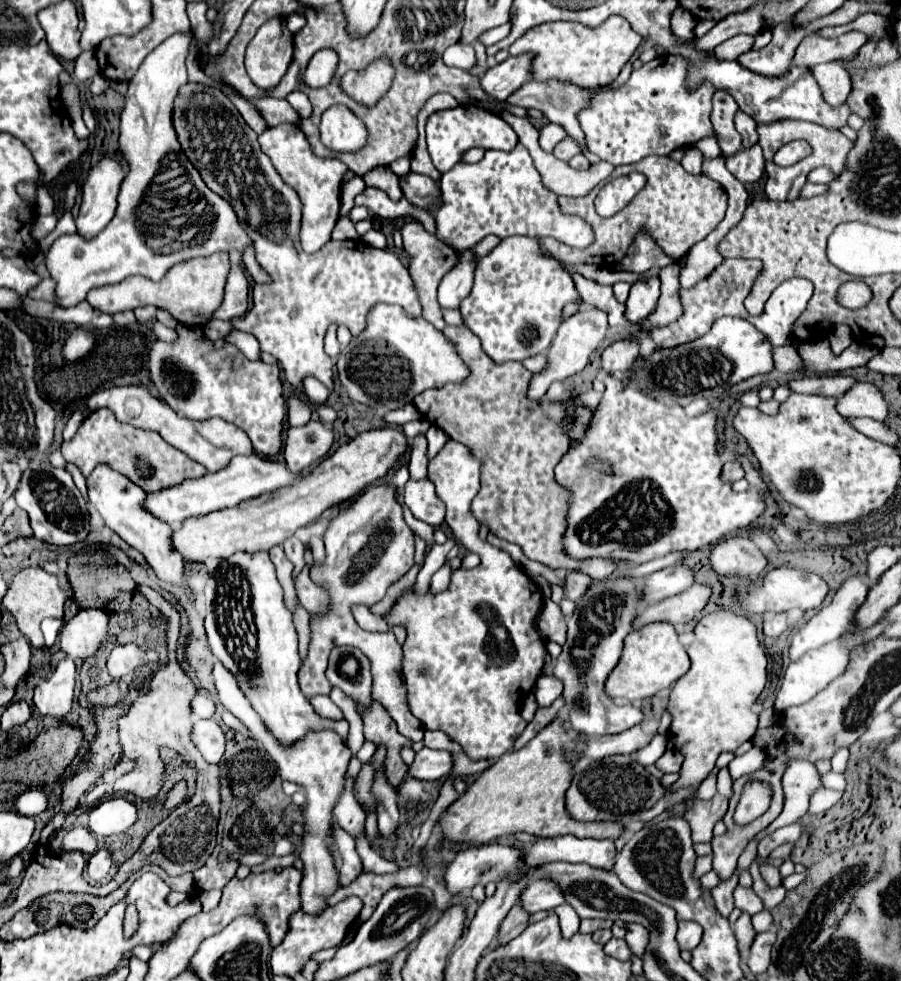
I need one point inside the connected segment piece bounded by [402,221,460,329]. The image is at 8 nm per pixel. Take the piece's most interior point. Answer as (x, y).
(430, 260)

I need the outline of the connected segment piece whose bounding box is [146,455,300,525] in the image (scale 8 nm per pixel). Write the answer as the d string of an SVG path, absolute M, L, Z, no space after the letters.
M238 455L222 471L206 473L200 479L188 479L188 481L176 485L176 487L168 487L168 489L164 489L156 495L148 495L146 507L152 515L166 521L168 525L180 525L188 517L202 517L202 515L208 515L212 511L236 507L238 503L242 503L246 499L254 499L258 495L272 493L272 491L278 491L282 487L288 487L298 477L300 475L290 473L284 463L270 461L270 459L264 459L260 455L250 455L250 457L240 457Z

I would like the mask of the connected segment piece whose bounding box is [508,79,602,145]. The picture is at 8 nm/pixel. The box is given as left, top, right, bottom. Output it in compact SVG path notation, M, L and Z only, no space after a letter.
M550 79L550 81L534 81L526 83L522 89L518 89L514 95L508 97L508 103L520 105L524 109L538 109L548 117L548 121L562 125L570 137L574 137L580 145L584 145L584 135L578 123L578 113L592 103L592 99L602 91L602 87L582 87L572 81L560 81L560 79Z

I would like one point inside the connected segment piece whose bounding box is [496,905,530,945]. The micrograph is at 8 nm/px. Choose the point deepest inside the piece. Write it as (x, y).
(517, 920)

